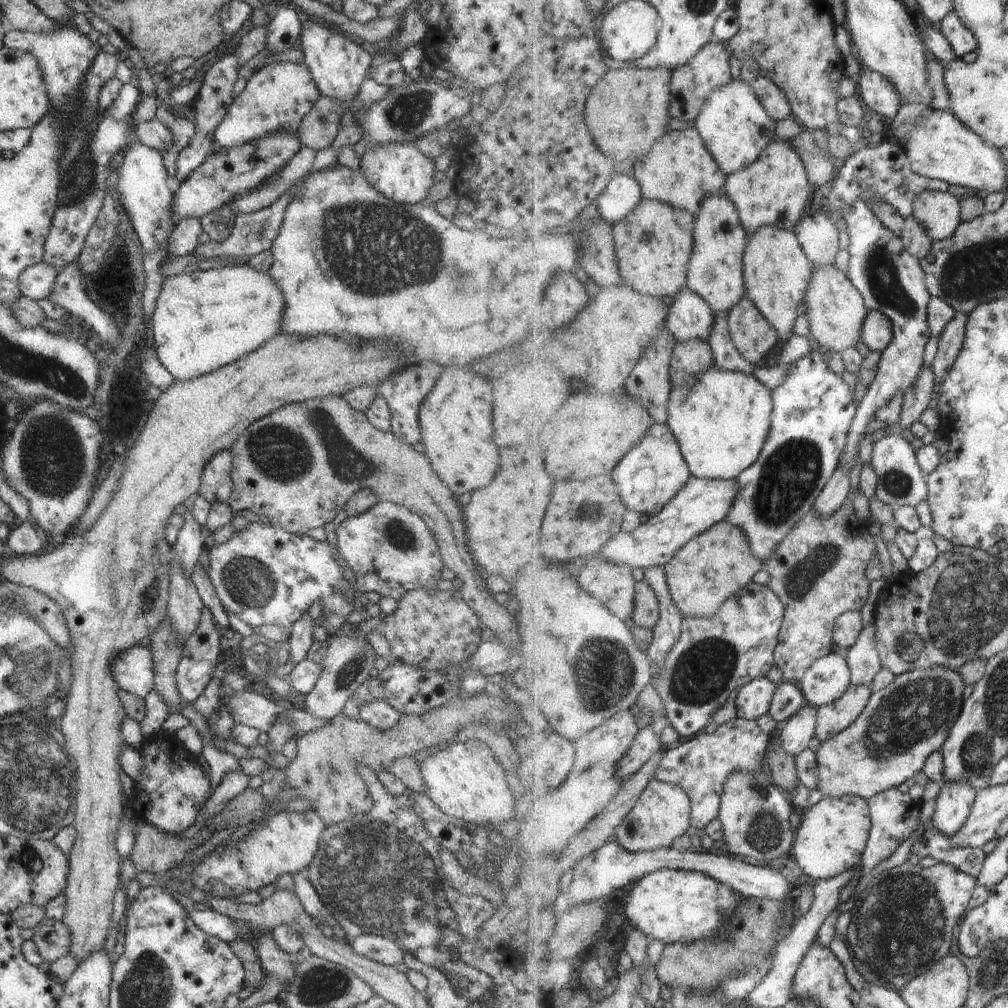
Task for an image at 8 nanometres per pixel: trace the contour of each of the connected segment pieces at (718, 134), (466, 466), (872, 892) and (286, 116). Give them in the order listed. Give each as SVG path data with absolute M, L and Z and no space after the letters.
M741 77L713 92L696 124L727 175L753 165L760 158L767 146L777 138L776 125L777 122L770 116L752 84Z
M448 368L438 378L430 396L419 408L418 422L421 442L426 448L425 457L430 461L442 482L455 494L472 492L492 482L500 458L492 440L492 386L470 370Z
M908 860L899 867L883 871L869 882L852 908L853 917L846 938L852 955L862 969L871 970L903 989L911 980L930 972L945 956L953 953L959 926L970 910L973 892L978 885L975 876L948 863L936 863L924 870Z
M272 62L258 69L244 90L227 108L227 115L215 130L215 144L235 147L276 131L298 131L301 120L321 97L319 88L304 63Z

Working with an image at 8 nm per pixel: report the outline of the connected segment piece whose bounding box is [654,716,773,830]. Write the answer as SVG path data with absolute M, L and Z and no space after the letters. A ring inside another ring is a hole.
M738 716L720 725L712 734L700 731L698 735L684 740L680 746L667 750L654 778L682 786L693 802L693 826L698 830L706 830L720 816L729 779L742 771L754 772L767 767L772 739L772 734L764 732L758 722Z

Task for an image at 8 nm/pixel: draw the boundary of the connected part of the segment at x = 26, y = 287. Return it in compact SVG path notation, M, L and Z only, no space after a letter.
M40 262L26 267L19 276L17 290L33 301L46 299L52 292L58 271L49 264Z

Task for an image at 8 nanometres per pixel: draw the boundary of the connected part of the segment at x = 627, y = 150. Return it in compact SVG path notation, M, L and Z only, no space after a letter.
M628 66L602 78L587 102L587 123L598 144L620 160L640 160L668 134L672 102L672 70Z

